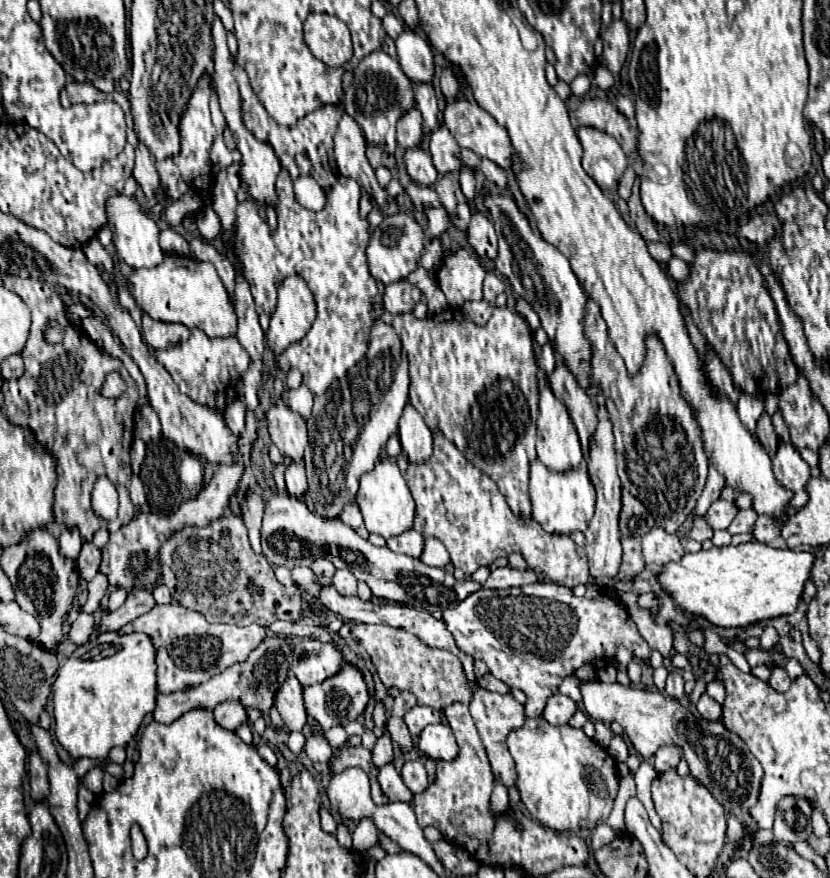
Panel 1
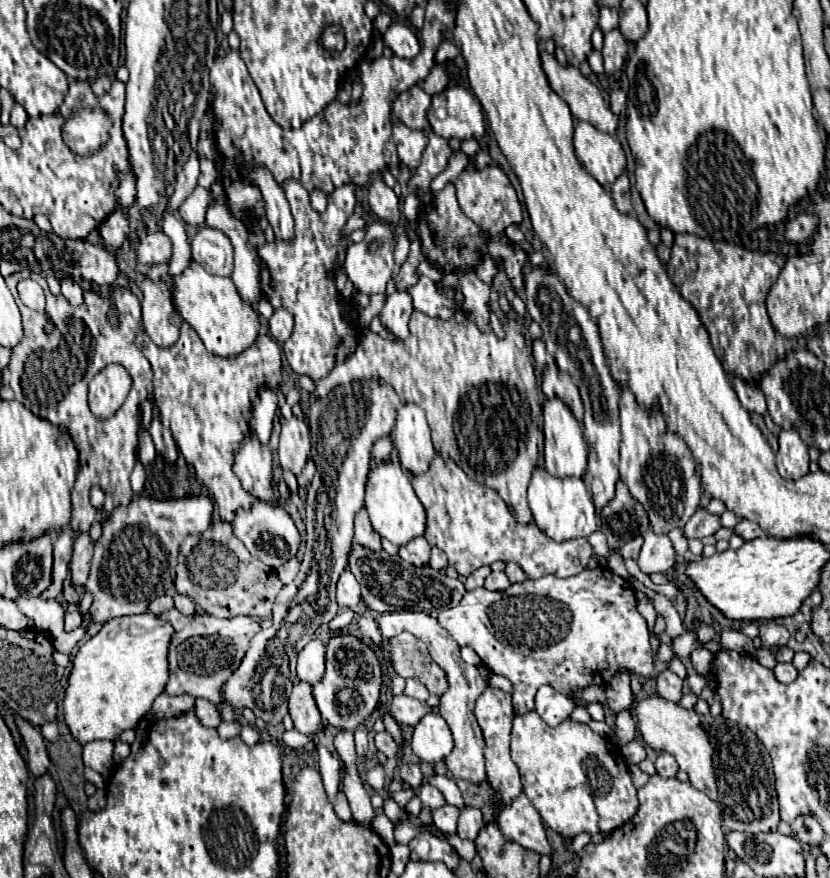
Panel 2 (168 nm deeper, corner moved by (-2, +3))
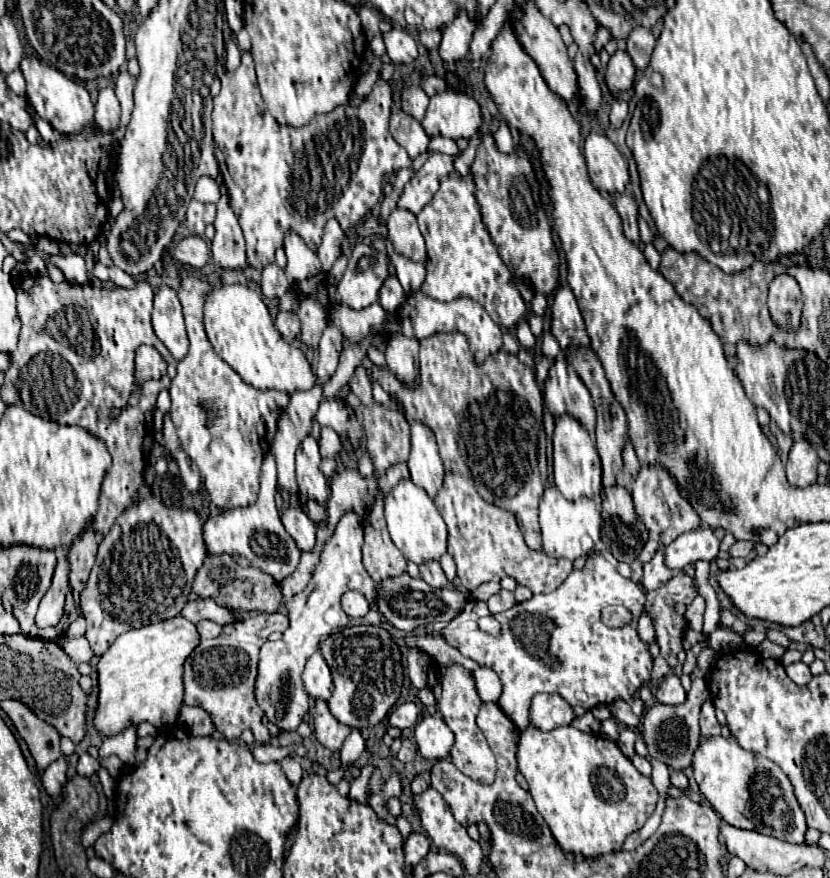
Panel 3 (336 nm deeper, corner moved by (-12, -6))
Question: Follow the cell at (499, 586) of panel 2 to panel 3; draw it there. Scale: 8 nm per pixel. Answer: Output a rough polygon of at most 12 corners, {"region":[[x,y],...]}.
{"region":[[501,590],[487,600],[491,614],[513,608],[513,592]]}

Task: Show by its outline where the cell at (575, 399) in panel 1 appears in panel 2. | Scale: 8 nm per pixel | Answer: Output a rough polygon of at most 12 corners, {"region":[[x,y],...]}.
{"region":[[559,369],[543,371],[543,393],[561,397],[581,423],[577,385]]}

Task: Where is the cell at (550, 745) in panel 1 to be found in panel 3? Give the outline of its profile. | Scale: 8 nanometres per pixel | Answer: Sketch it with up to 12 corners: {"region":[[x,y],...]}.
{"region":[[521,732],[517,760],[565,852],[617,852],[657,806],[615,742]]}

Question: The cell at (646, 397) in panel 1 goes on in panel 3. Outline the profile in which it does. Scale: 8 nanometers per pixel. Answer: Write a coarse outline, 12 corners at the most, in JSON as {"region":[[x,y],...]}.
{"region":[[641,468],[635,512],[649,532],[671,544],[699,526],[663,468]]}

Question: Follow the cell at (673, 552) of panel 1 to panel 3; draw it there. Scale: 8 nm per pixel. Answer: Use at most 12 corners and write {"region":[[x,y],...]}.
{"region":[[663,550],[643,564],[643,590],[657,590],[673,576]]}

